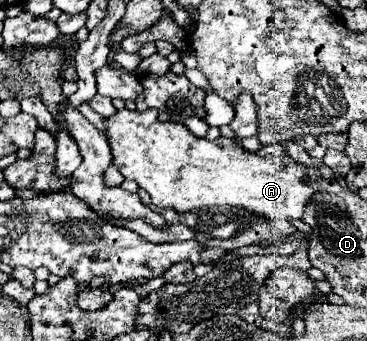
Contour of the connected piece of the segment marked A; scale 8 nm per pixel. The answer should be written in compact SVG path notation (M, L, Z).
M117 110L115 116L105 118L105 136L111 146L113 164L125 176L125 180L135 180L143 190L149 192L153 204L157 208L173 208L177 212L191 212L227 204L227 206L241 206L251 212L259 212L267 220L289 222L291 218L303 218L303 208L307 198L315 194L311 184L301 182L303 178L303 164L297 164L289 156L257 156L241 150L235 140L219 136L217 140L209 142L207 138L193 136L181 122L161 122L155 110Z

